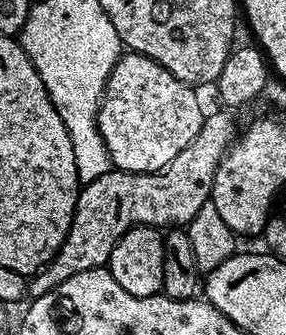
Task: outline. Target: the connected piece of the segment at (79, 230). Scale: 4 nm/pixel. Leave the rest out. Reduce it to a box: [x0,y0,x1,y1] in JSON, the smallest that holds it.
[27,112,239,297]

